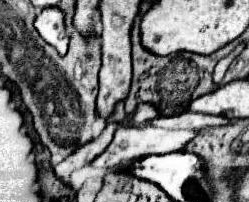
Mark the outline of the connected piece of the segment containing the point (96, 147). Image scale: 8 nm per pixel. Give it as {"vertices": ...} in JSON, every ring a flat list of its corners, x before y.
{"vertices":[[109,122,97,140,81,146,75,154,71,154,71,156,65,158,61,164,57,164,57,166,53,168,55,176,57,176,63,184,71,186,69,174,71,174,73,170,77,170,77,168,87,166,91,160,95,160,95,158,109,146,109,142,111,142,111,138,113,138,113,134,115,134,115,126,117,126,115,122]]}

